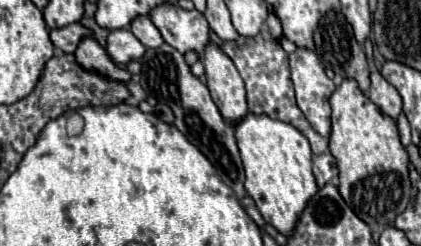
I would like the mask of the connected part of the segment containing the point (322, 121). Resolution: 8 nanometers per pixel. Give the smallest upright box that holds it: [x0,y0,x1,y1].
[290,48,334,136]

